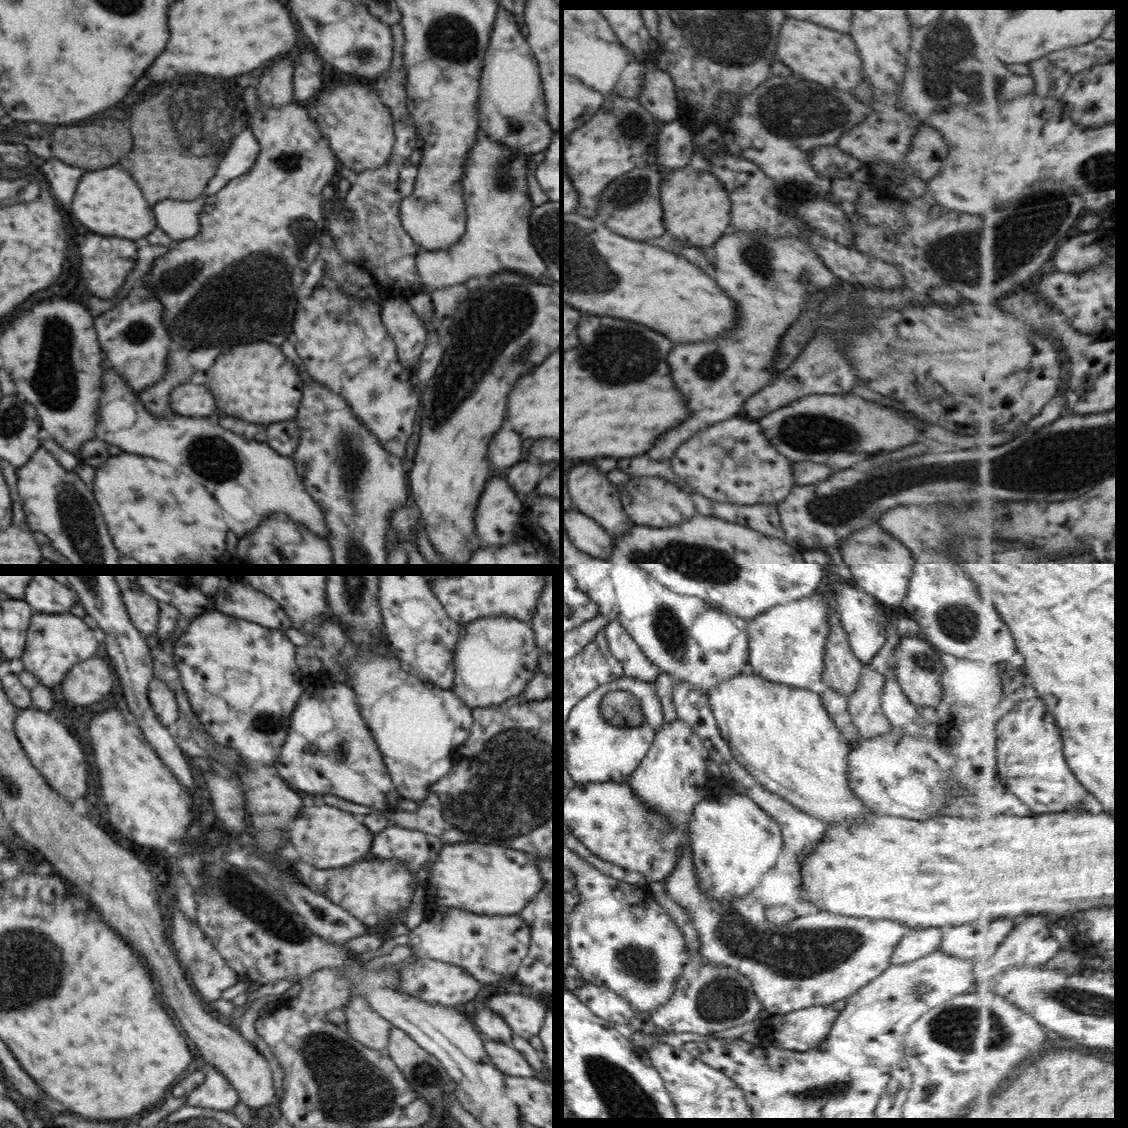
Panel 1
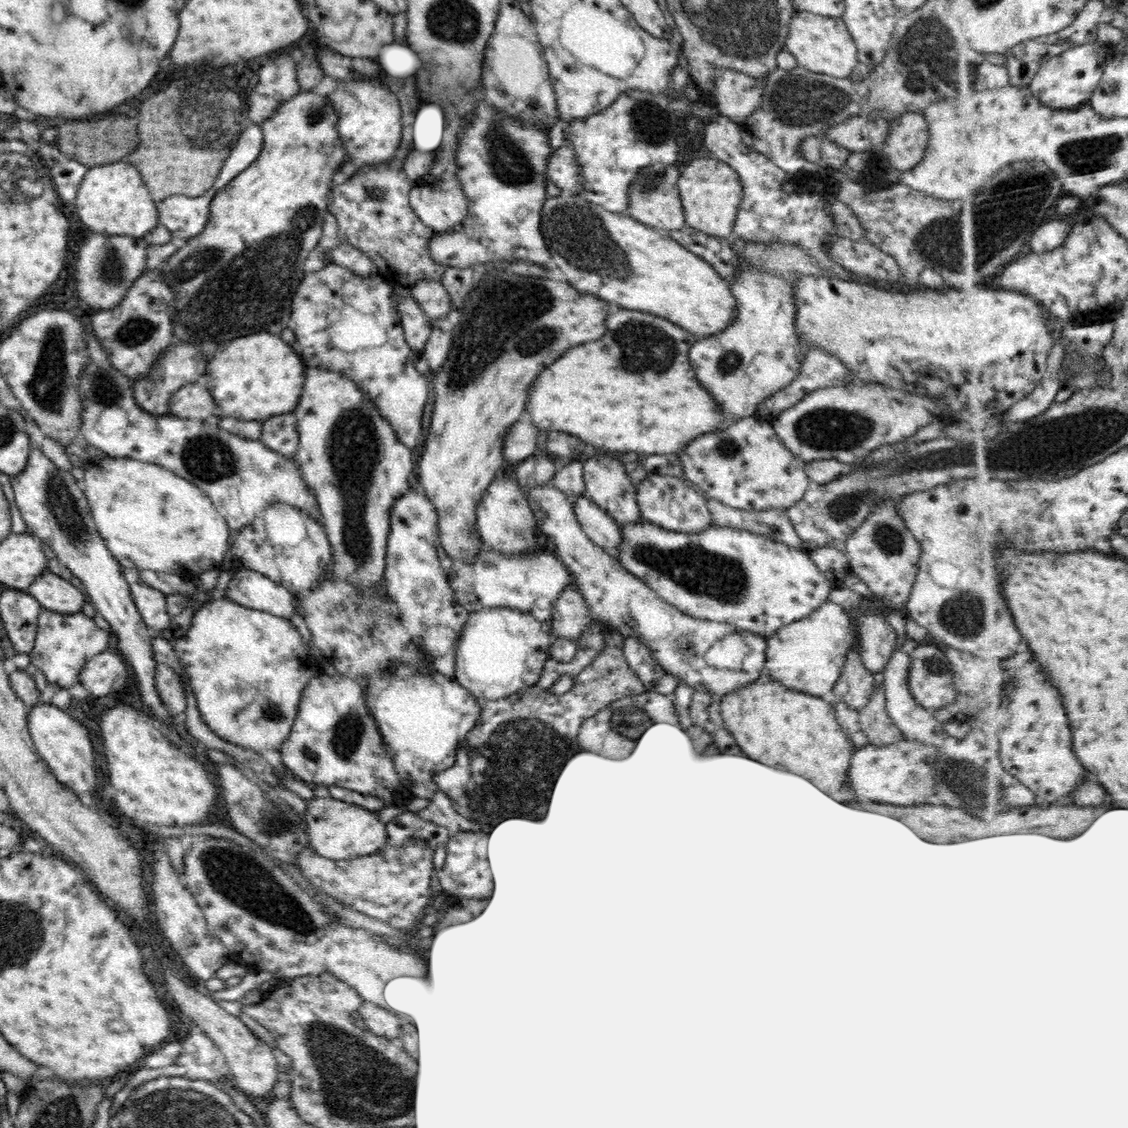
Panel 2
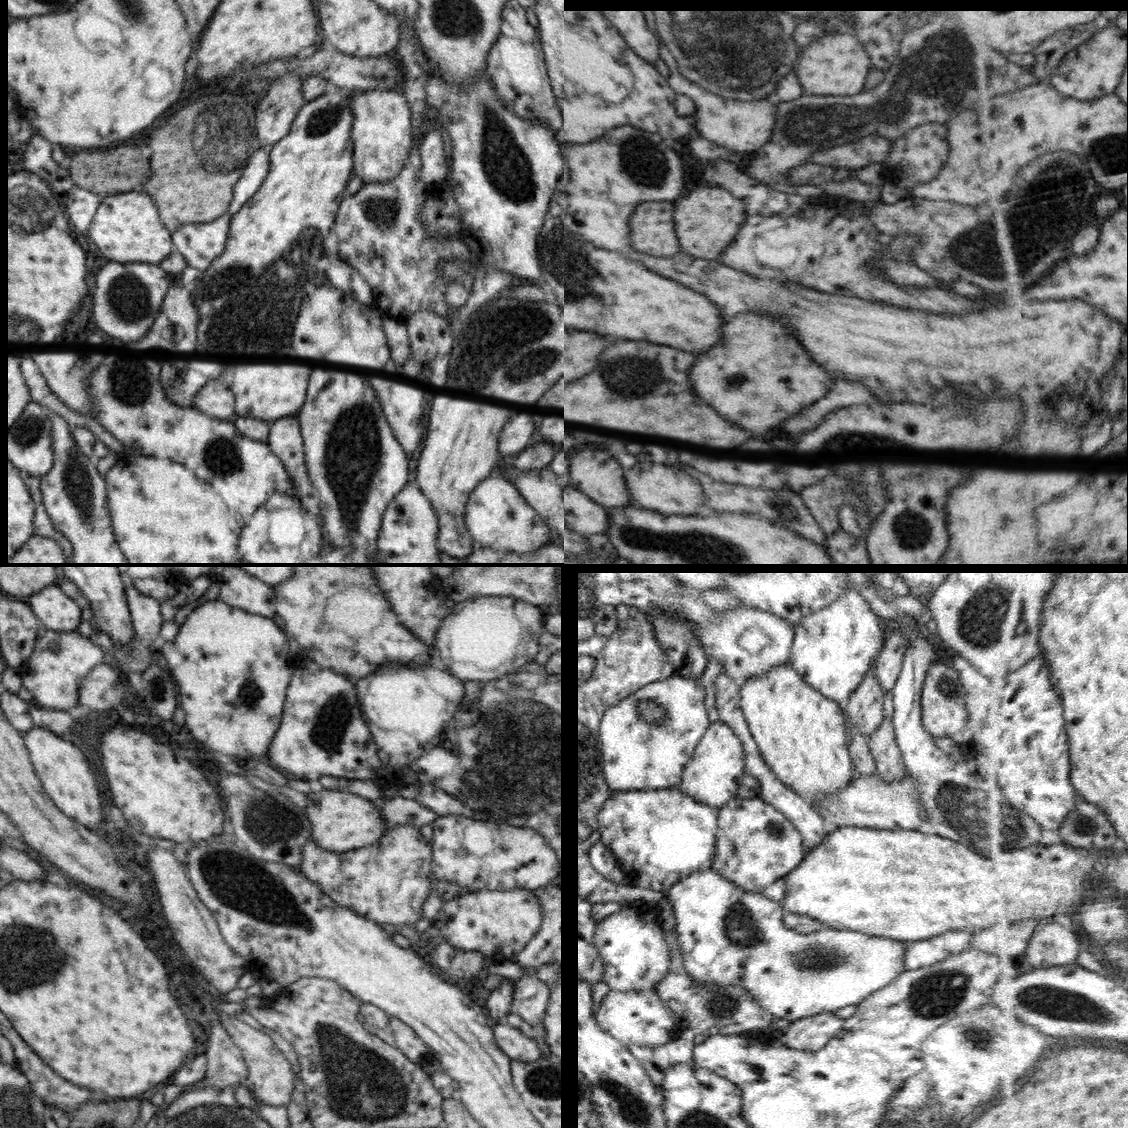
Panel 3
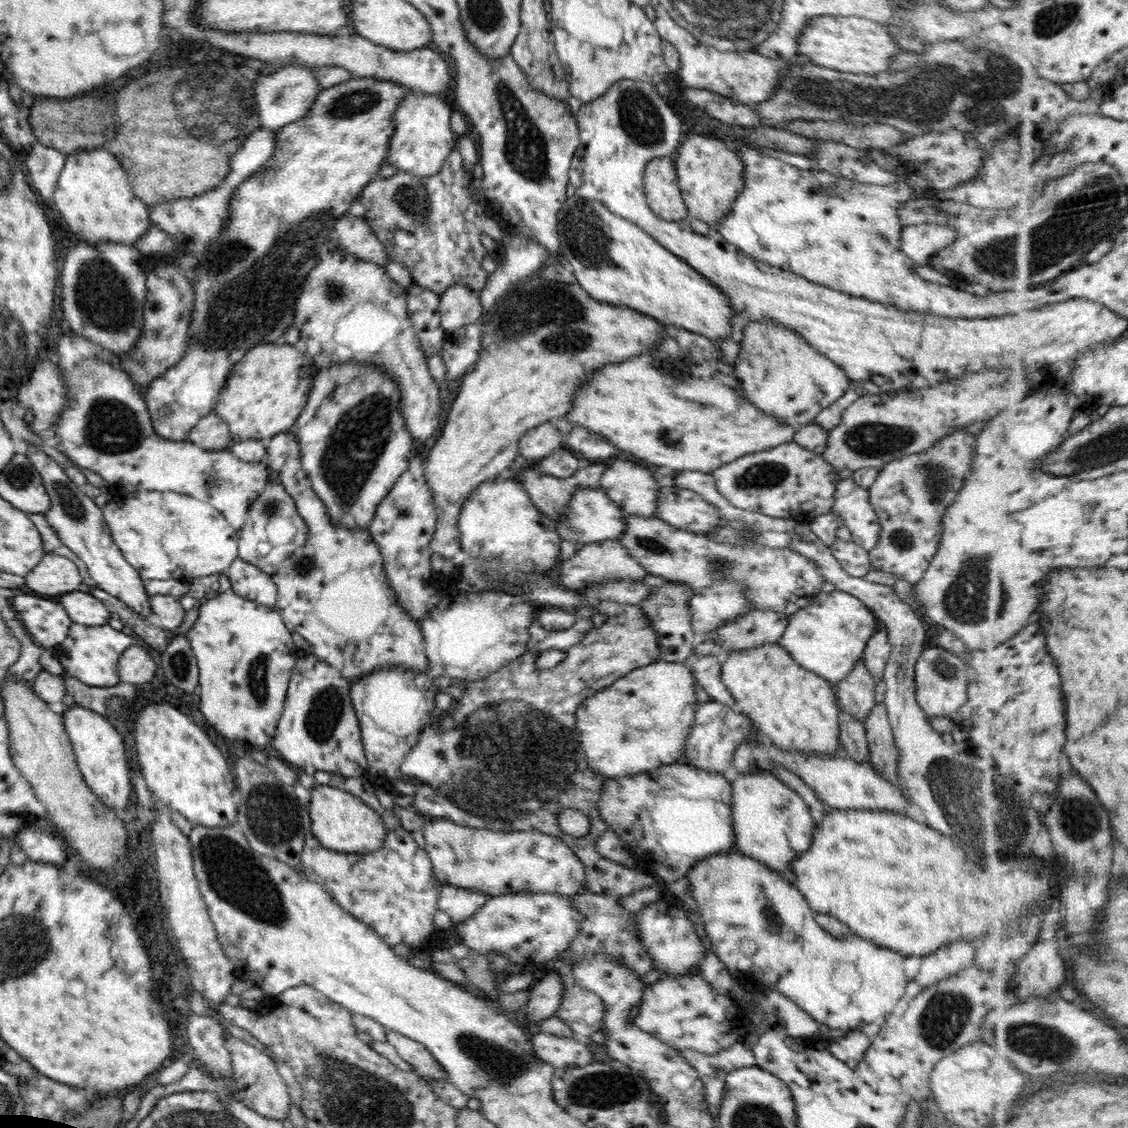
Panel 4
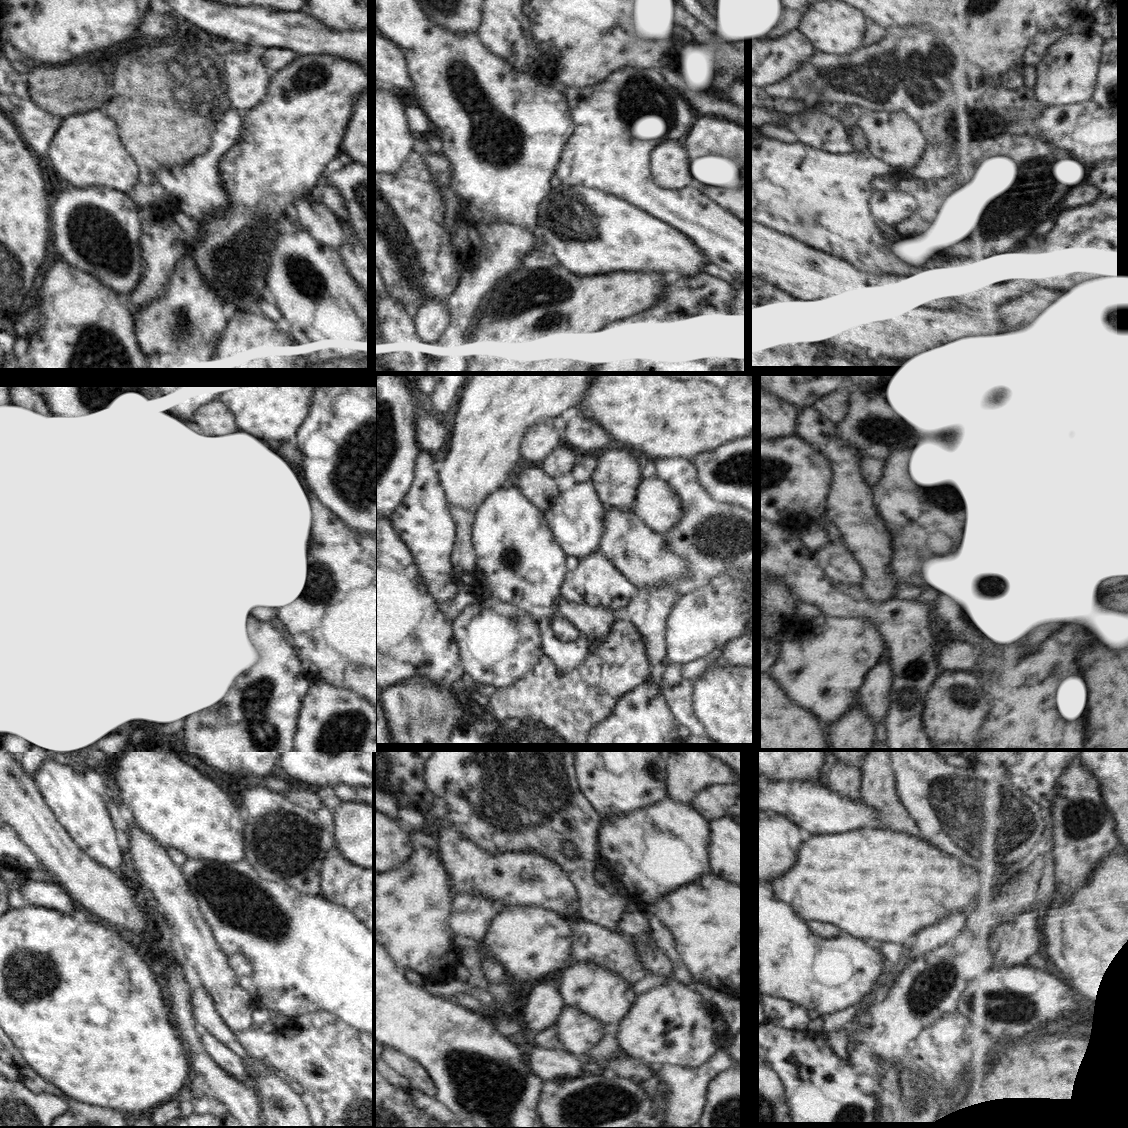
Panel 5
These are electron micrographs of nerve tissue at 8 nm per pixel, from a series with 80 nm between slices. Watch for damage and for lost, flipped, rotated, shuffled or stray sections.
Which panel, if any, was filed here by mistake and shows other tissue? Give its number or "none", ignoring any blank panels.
none

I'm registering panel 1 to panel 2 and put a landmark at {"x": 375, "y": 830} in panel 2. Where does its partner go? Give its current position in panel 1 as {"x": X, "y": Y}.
{"x": 367, "y": 836}

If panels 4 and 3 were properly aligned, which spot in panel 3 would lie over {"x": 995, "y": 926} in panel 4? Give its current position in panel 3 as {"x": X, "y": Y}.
{"x": 1000, "y": 907}

